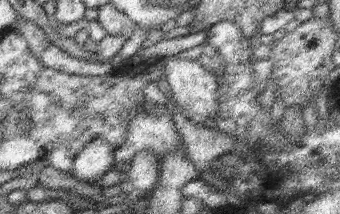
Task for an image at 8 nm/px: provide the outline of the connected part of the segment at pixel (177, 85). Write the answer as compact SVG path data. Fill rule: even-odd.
M176 55L159 58L161 62L164 62L163 78L168 81L168 86L173 92L173 100L177 102L178 108L186 114L186 118L200 126L204 126L210 119L214 119L218 105L220 105L217 75L202 66L199 61L180 59Z

